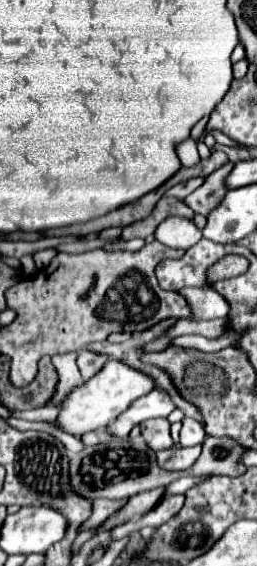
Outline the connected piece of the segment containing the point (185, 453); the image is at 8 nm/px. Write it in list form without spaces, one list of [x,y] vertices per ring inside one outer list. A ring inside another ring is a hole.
[[[193,445],[193,447],[171,447],[171,449],[165,449],[165,451],[157,453],[157,463],[163,469],[179,471],[179,469],[187,469],[189,465],[193,465],[197,461],[199,453],[201,453],[201,445]]]

